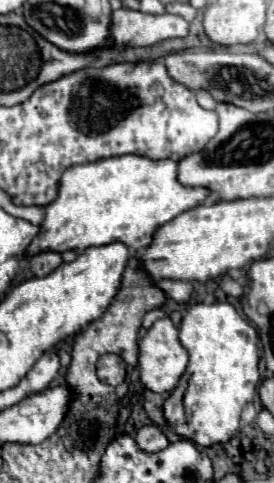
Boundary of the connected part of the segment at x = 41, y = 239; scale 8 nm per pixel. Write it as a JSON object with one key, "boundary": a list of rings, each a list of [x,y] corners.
{"boundary":[[[128,154],[72,166],[60,178],[56,200],[46,204],[44,222],[38,236],[26,248],[26,256],[42,252],[62,254],[66,250],[80,254],[86,248],[112,242],[122,242],[130,250],[144,250],[158,226],[202,204],[208,194],[206,188],[184,188],[176,180],[174,160],[152,162],[144,156]]]}

